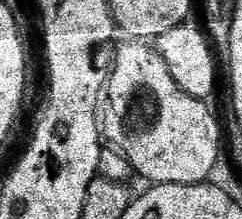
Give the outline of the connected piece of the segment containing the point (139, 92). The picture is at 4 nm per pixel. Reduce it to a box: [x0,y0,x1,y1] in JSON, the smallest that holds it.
[102,40,222,184]

